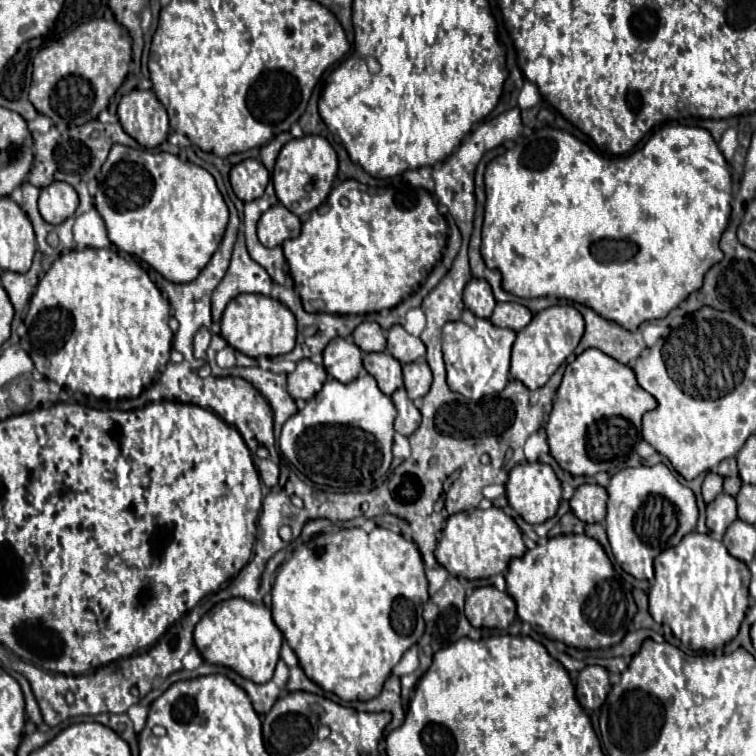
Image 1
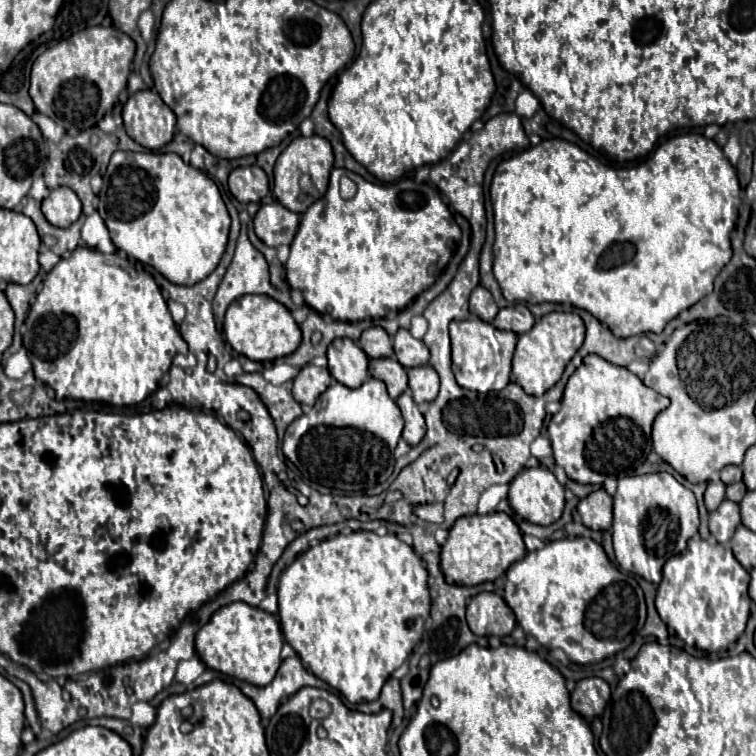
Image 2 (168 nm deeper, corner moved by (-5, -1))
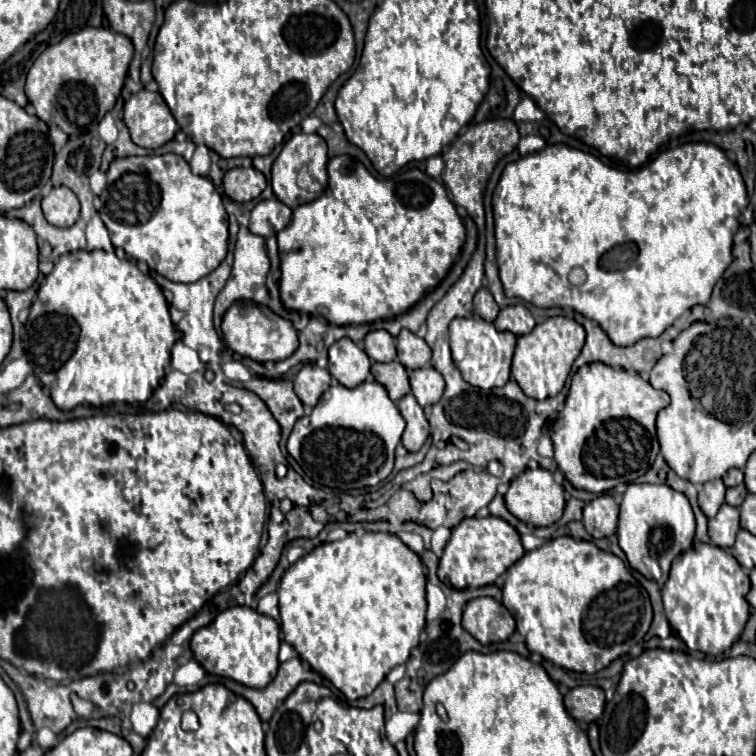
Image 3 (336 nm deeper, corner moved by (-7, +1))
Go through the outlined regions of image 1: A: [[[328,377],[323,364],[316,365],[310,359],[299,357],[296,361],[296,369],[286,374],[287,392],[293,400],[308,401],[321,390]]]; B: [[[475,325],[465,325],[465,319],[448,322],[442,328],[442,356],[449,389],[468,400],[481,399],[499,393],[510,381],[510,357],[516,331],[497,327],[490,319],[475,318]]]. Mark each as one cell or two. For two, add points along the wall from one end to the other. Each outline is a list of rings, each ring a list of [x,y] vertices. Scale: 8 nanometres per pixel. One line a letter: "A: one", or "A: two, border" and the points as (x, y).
A: one
B: one

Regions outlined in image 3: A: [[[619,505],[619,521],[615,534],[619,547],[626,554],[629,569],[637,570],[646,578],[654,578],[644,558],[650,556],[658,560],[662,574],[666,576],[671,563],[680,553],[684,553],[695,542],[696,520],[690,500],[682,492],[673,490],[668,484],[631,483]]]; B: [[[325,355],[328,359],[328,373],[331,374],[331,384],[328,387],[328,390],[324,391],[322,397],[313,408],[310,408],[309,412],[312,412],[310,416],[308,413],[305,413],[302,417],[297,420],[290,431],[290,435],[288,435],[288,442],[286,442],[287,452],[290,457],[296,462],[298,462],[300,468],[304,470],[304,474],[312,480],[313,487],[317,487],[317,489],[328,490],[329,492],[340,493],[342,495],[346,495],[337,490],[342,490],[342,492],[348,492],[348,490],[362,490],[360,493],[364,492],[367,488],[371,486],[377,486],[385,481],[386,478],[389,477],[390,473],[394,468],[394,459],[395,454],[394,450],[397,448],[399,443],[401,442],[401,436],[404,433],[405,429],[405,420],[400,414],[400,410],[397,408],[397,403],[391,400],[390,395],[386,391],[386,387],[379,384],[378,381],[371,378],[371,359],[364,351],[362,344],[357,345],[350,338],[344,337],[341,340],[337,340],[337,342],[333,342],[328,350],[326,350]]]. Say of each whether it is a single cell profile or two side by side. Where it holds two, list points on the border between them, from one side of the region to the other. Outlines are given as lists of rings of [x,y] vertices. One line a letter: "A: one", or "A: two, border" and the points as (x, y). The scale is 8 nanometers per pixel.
A: one
B: two, border (332, 378), (347, 387), (354, 387), (366, 378), (370, 378)

